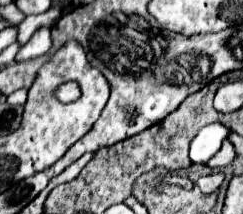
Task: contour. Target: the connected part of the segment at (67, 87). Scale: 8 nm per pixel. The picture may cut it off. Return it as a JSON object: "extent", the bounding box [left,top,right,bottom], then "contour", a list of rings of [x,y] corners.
{"extent":[56,83,80,103],"contour":[[[64,83],[64,85],[56,91],[56,95],[58,95],[58,99],[60,99],[62,103],[72,103],[72,101],[76,101],[76,99],[80,97],[80,87],[78,87],[78,83]]]}

